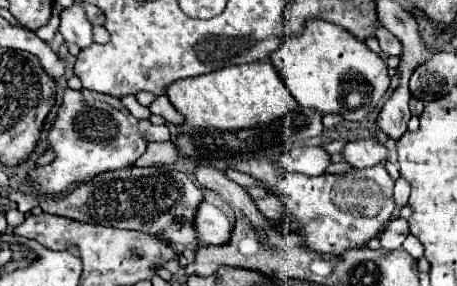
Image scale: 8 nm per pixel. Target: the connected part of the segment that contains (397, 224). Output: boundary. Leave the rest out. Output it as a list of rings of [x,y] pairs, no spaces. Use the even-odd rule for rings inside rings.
[[[392,219],[378,235],[382,249],[398,249],[408,237],[408,223],[404,219]]]

